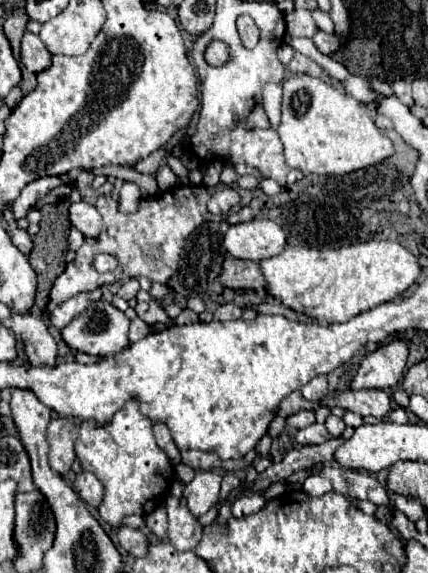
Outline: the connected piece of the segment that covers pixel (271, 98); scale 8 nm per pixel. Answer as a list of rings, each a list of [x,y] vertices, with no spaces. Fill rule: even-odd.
[[[267,84],[263,90],[263,108],[269,116],[271,128],[279,126],[281,120],[281,84]]]

